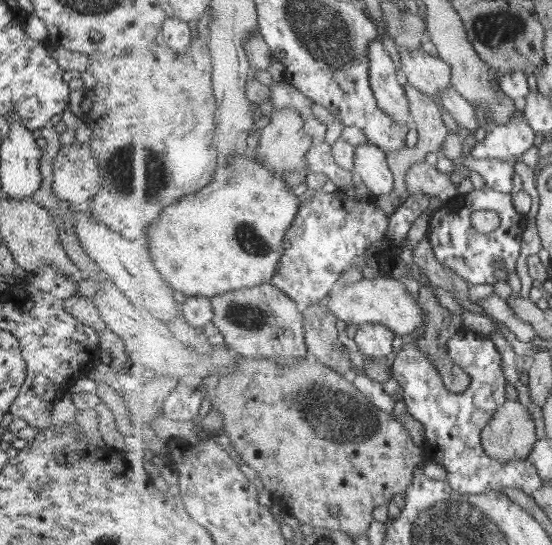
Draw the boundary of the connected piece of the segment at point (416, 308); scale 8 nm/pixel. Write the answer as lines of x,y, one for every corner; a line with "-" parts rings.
383,273
381,277
364,280
343,286
331,294
329,308
337,315
338,319
347,324
354,324
357,327
364,323
378,323
389,327
395,334
407,334
420,327
424,319
424,311
416,302
412,300
408,289
398,280
394,280
389,275

